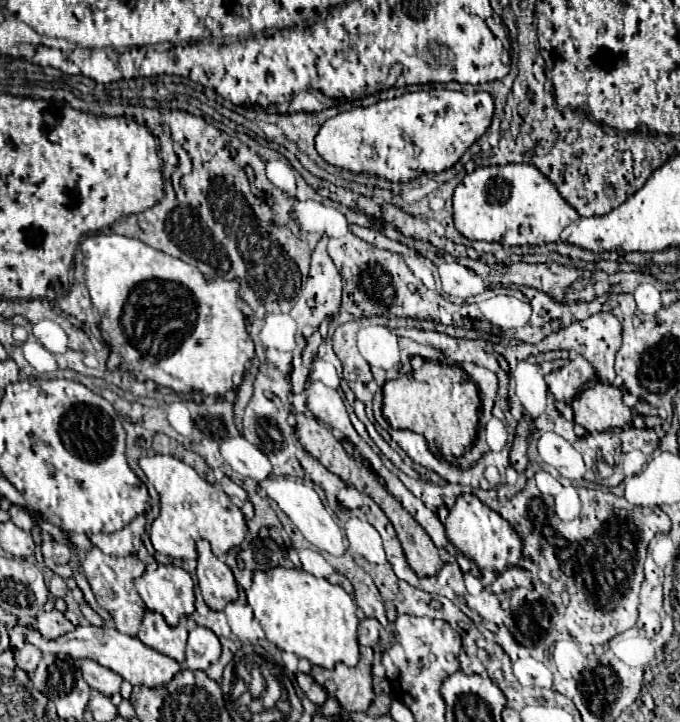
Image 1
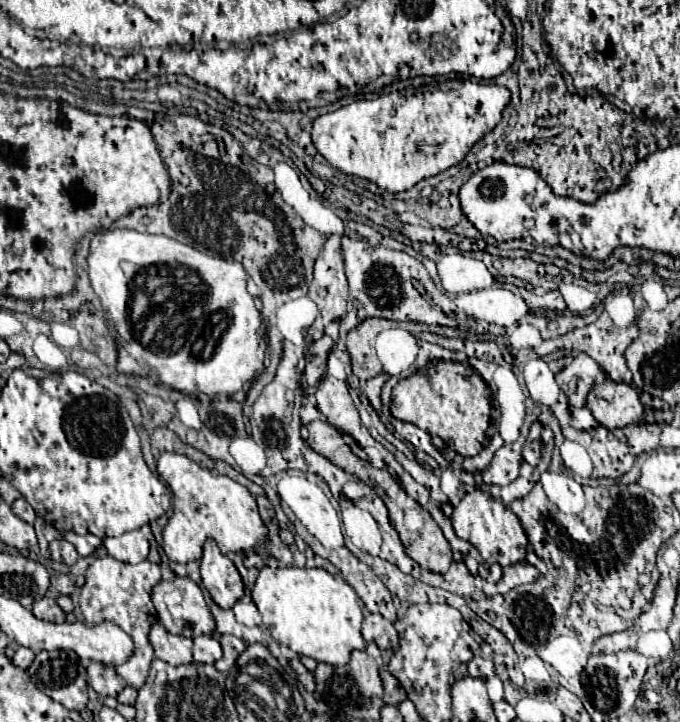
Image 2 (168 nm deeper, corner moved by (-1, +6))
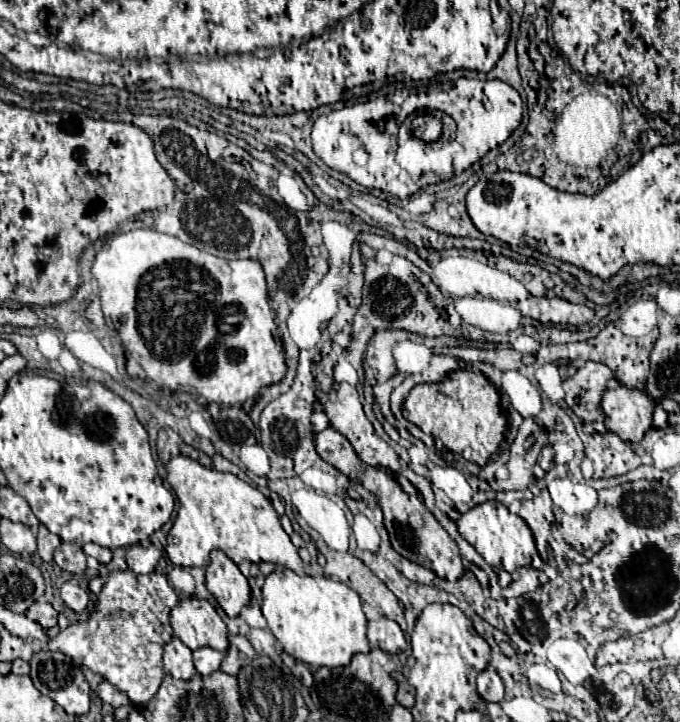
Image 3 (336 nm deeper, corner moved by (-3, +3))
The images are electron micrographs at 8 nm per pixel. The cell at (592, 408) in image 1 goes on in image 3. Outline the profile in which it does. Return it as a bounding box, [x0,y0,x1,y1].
[601,389,655,441]

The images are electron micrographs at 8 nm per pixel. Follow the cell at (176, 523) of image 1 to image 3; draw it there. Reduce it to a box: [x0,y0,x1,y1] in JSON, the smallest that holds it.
[165,455,307,575]

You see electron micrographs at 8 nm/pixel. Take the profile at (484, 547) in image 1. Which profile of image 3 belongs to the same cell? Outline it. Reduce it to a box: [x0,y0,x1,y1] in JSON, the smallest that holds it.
[457,501,537,573]

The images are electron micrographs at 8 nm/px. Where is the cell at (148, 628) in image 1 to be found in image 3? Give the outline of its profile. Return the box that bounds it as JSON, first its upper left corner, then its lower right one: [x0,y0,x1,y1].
[163,637,195,679]

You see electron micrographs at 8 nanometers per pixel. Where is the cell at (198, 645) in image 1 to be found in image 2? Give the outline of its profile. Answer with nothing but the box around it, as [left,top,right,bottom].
[193,636,221,664]

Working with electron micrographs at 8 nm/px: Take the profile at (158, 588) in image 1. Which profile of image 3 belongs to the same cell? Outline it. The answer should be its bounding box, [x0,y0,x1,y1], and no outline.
[169,599,229,653]

